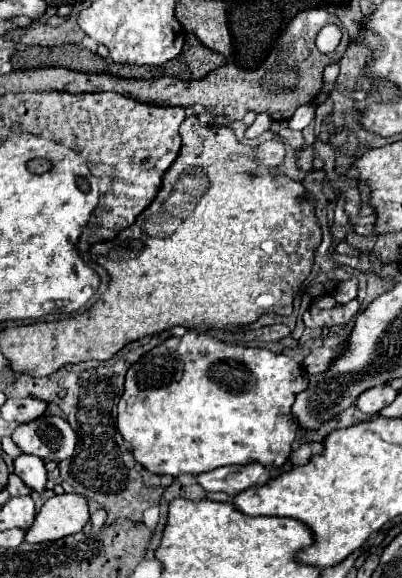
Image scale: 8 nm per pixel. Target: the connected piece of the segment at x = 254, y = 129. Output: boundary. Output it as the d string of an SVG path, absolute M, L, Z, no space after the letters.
M258 115L258 117L256 117L256 121L246 129L246 135L248 135L250 139L254 139L254 137L262 135L264 131L268 131L268 129L270 129L272 121L274 121L274 119L272 119L270 115Z

